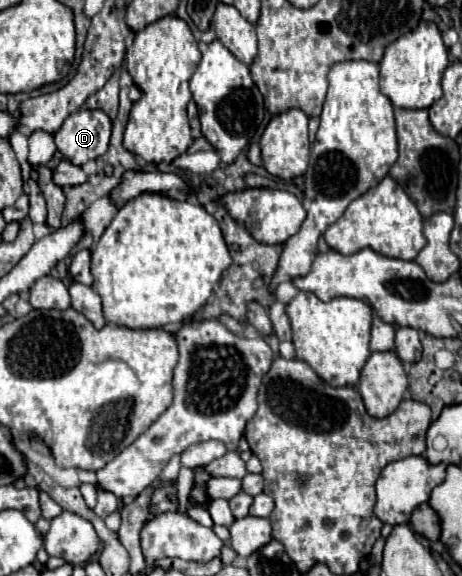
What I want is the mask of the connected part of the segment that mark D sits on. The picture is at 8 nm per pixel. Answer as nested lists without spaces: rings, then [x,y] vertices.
[[[79,110],[53,134],[57,150],[75,166],[83,166],[107,152],[111,120],[103,110]]]

